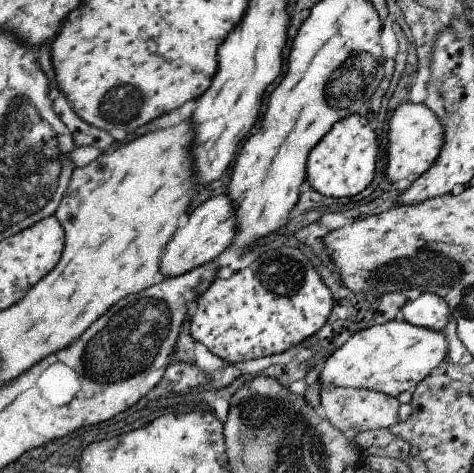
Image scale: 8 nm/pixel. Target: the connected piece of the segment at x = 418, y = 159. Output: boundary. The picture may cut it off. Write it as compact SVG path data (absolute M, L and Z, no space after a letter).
M407 102L407 104L399 104L393 112L391 118L387 122L389 132L385 136L385 144L389 144L387 148L387 166L385 166L385 176L387 180L399 182L399 180L407 180L407 182L417 182L439 158L443 142L445 142L445 132L443 126L439 122L439 118L435 116L435 112L431 108L427 108L421 102Z

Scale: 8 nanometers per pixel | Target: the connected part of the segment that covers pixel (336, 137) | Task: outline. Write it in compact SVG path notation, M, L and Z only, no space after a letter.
M353 114L343 118L315 150L311 150L311 158L307 158L307 184L331 198L349 198L359 194L363 188L367 188L373 180L373 170L375 170L375 158L377 156L377 144L375 144L375 134L369 128L367 120Z

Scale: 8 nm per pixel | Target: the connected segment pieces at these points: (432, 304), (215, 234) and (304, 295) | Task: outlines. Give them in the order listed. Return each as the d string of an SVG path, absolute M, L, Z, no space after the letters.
M423 292L419 298L405 302L405 306L399 312L399 320L417 326L417 328L429 328L433 332L441 332L447 324L447 316L451 314L451 308L443 298L437 294Z
M225 194L213 196L207 202L203 202L201 206L197 206L189 214L187 224L183 228L179 228L179 232L175 234L175 238L171 238L171 244L163 252L163 266L159 266L163 280L179 278L191 270L197 270L199 266L209 264L225 248L229 248L231 242L235 240L235 218L233 216L235 216L235 212L231 212L231 204L225 198Z
M277 248L263 252L255 262L247 268L235 272L227 280L215 278L201 298L195 300L195 314L189 320L189 334L195 342L201 342L211 354L219 356L225 364L245 362L253 358L263 358L271 354L281 354L293 344L301 344L301 340L311 338L319 332L331 312L331 290L319 280L313 270L313 262L305 254L293 248Z

